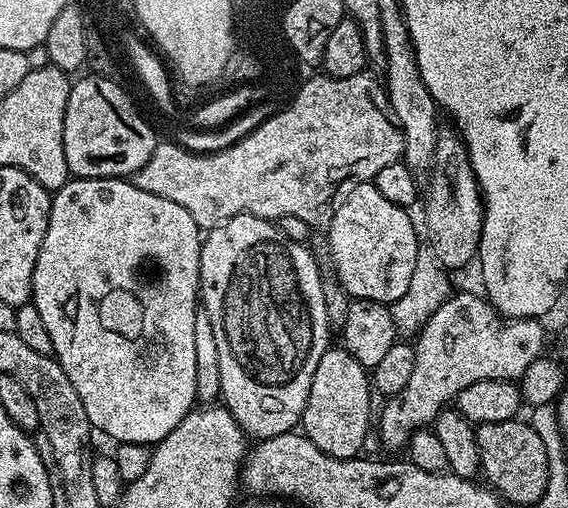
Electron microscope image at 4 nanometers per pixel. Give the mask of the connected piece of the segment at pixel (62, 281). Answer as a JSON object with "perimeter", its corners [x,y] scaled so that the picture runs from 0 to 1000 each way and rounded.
{"perimeter":[[[120,352],[118,364],[90,388],[90,419],[83,431],[79,469],[72,476],[72,492],[65,500],[65,524],[55,549],[53,596],[65,602],[72,626],[79,632],[79,650],[86,650],[86,665],[93,673],[93,699],[102,709],[107,728],[121,736],[121,752],[129,752],[129,768],[143,783],[143,799],[150,799],[150,815],[157,823],[162,844],[169,852],[183,850],[197,858],[210,874],[255,874],[271,878],[290,864],[310,839],[345,801],[343,770],[347,768],[347,713],[340,675],[340,634],[343,610],[352,604],[350,589],[350,484],[354,451],[347,437],[312,398],[298,398],[298,390],[276,390],[276,382],[262,382],[262,374],[248,374],[229,352],[201,354],[141,354]]]}

